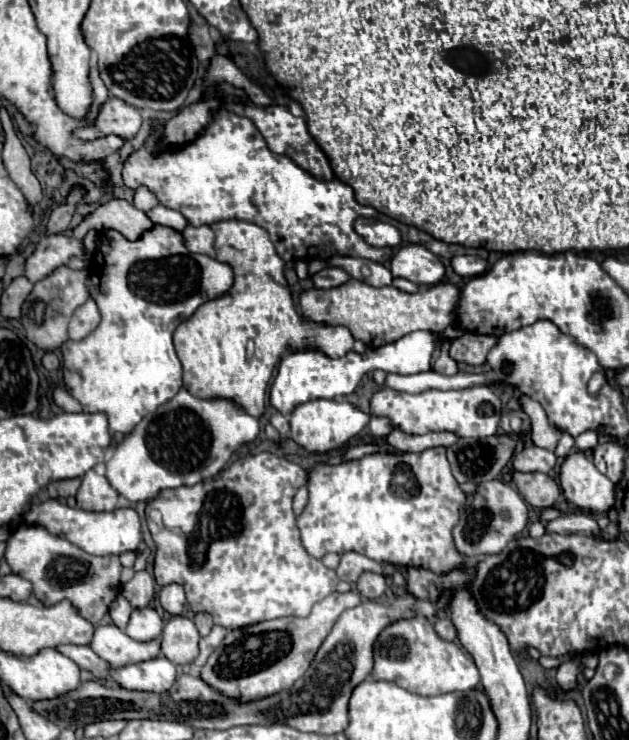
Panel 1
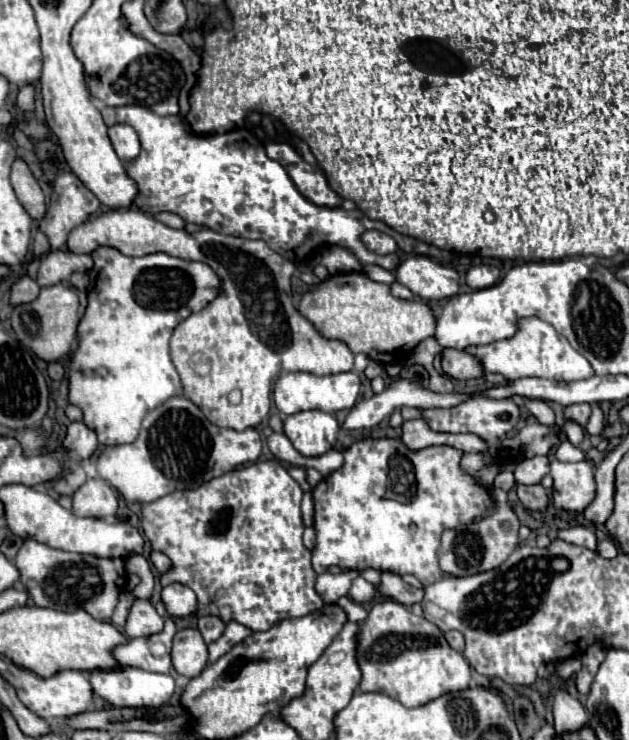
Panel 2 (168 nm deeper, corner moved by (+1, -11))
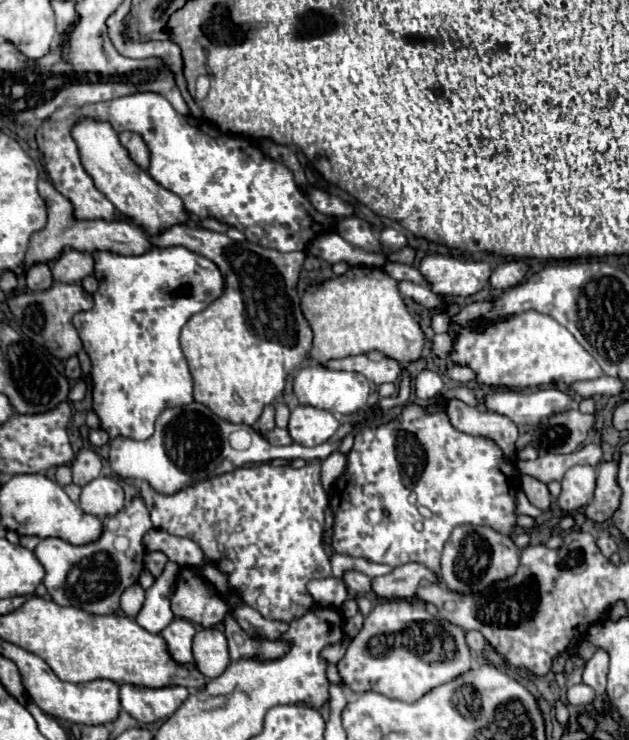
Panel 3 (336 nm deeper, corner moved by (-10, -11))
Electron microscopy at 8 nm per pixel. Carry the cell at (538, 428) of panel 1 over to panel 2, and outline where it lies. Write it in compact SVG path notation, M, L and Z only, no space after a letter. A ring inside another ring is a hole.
M551 461L553 477L553 505L557 509L581 513L595 499L593 467L587 461L561 463Z

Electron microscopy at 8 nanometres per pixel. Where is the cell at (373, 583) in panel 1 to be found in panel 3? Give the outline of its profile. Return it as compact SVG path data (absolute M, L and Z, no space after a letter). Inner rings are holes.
M346 571L346 573L344 573L344 583L346 583L348 589L356 591L358 595L370 595L370 593L372 593L372 579L366 577L364 573Z

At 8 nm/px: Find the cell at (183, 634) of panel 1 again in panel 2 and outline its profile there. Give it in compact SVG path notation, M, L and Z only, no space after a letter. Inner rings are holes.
M181 629L173 639L173 667L179 675L197 677L207 665L207 643L197 629Z

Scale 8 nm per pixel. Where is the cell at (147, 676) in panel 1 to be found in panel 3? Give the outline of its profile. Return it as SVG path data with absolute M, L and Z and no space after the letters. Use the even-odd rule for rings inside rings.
M130 683L120 685L122 709L142 723L152 723L156 719L170 717L186 697L188 697L188 689L180 685L168 685L160 689L138 687Z

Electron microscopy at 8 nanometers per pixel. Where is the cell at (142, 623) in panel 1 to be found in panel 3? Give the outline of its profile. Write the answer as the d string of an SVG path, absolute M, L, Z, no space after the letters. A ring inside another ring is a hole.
M168 561L164 573L146 591L146 601L144 601L144 607L140 609L140 613L136 615L136 623L140 623L140 627L144 627L148 633L160 633L174 619L174 615L170 611L168 589L176 579L178 569L180 567L176 563Z

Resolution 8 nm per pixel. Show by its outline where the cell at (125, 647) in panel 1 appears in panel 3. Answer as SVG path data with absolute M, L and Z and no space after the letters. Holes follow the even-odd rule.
M174 619L160 635L166 641L170 657L178 665L188 665L192 663L192 637L196 629L190 621L186 619Z

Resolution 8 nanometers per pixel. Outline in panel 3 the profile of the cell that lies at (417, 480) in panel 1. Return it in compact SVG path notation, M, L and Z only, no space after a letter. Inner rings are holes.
M406 405L390 423L364 427L354 435L346 471L328 491L334 513L332 547L336 553L386 563L390 567L414 561L432 573L440 573L442 547L456 525L488 525L506 535L514 531L520 479L518 468L502 457L502 451L492 441L452 429L446 413L430 415L418 405Z

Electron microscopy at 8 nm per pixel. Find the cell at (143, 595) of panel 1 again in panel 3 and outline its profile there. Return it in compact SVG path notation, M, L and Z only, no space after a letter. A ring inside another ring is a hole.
M148 551L144 555L144 569L148 569L154 577L160 577L162 575L166 563L168 563L168 557L164 553L150 553Z

